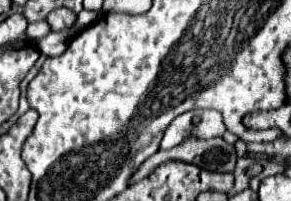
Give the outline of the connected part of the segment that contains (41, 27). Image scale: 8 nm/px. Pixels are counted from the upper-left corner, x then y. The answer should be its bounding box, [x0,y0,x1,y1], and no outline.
[29,22,51,40]

